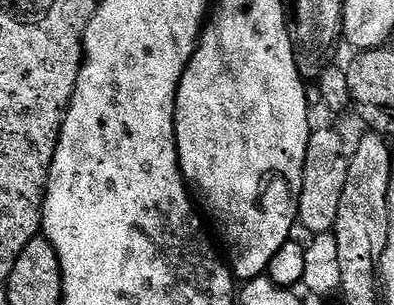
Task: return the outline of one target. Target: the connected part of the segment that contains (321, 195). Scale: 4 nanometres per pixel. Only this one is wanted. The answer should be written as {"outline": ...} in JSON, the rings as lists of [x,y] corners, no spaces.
{"outline":[[[318,127],[313,130],[308,139],[308,151],[304,159],[304,179],[300,191],[300,203],[298,204],[297,224],[307,229],[310,235],[329,233],[336,223],[336,211],[340,211],[340,195],[344,195],[344,183],[348,179],[348,167],[350,158],[344,141],[337,135],[332,127]]]}

